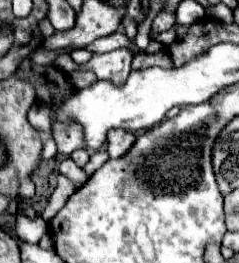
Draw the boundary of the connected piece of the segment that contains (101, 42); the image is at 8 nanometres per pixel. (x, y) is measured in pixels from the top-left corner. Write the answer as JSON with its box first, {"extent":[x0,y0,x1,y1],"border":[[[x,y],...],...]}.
{"extent":[85,32,140,54],"border":[[[114,32],[109,36],[97,39],[88,45],[88,47],[85,47],[85,49],[88,49],[93,54],[103,54],[125,46],[131,47],[132,50],[134,48],[135,53],[140,52],[133,42],[125,42],[125,34],[122,32]]]}

